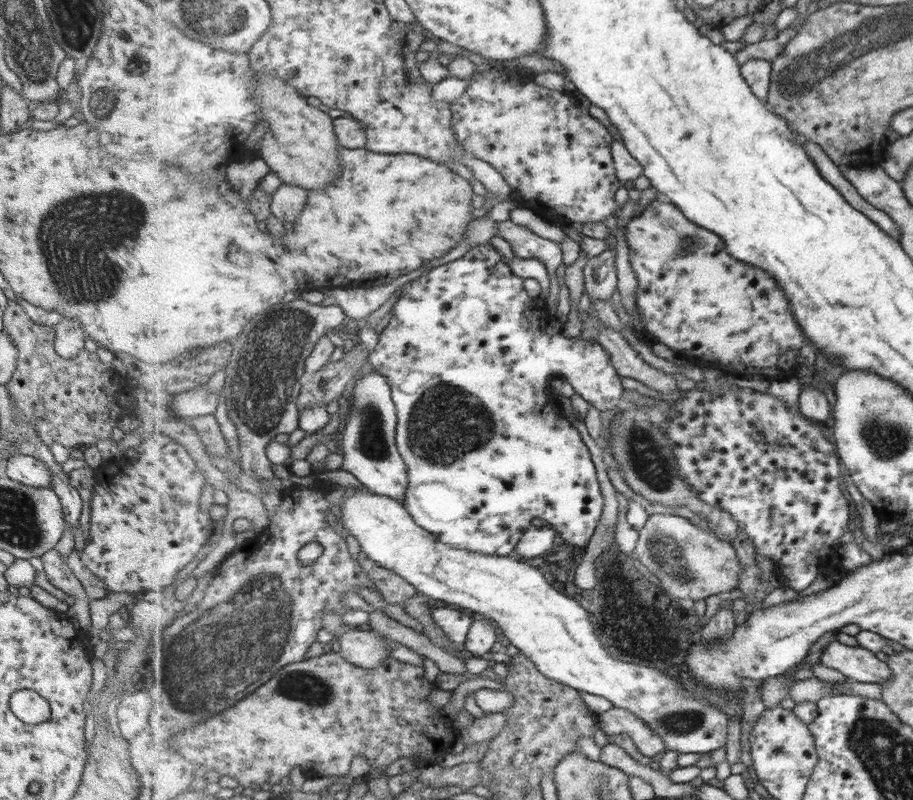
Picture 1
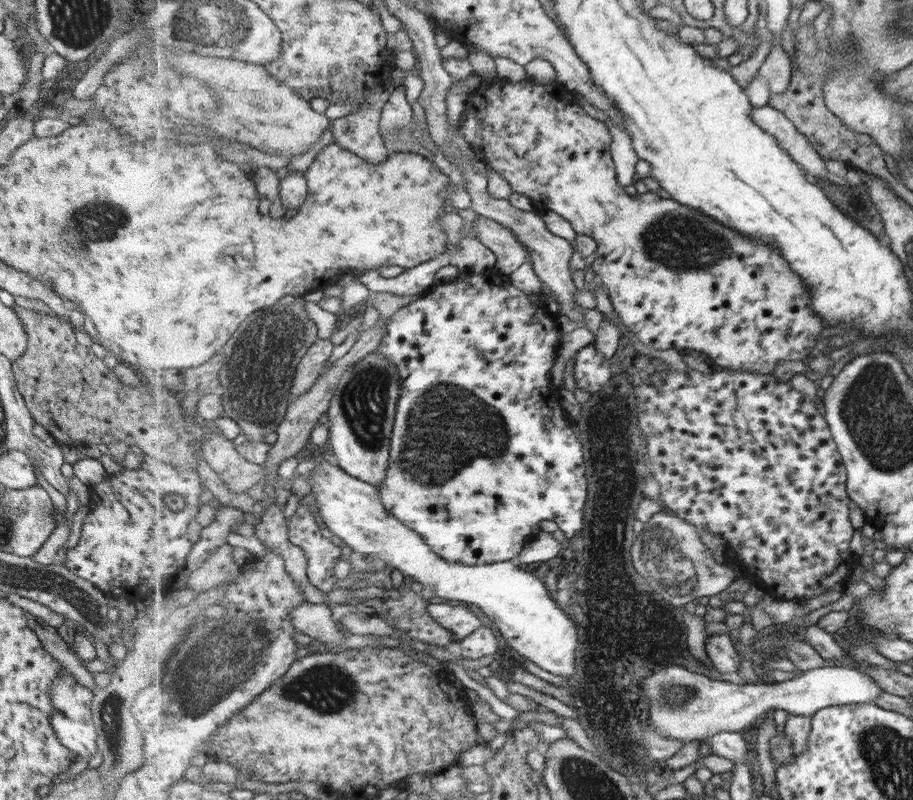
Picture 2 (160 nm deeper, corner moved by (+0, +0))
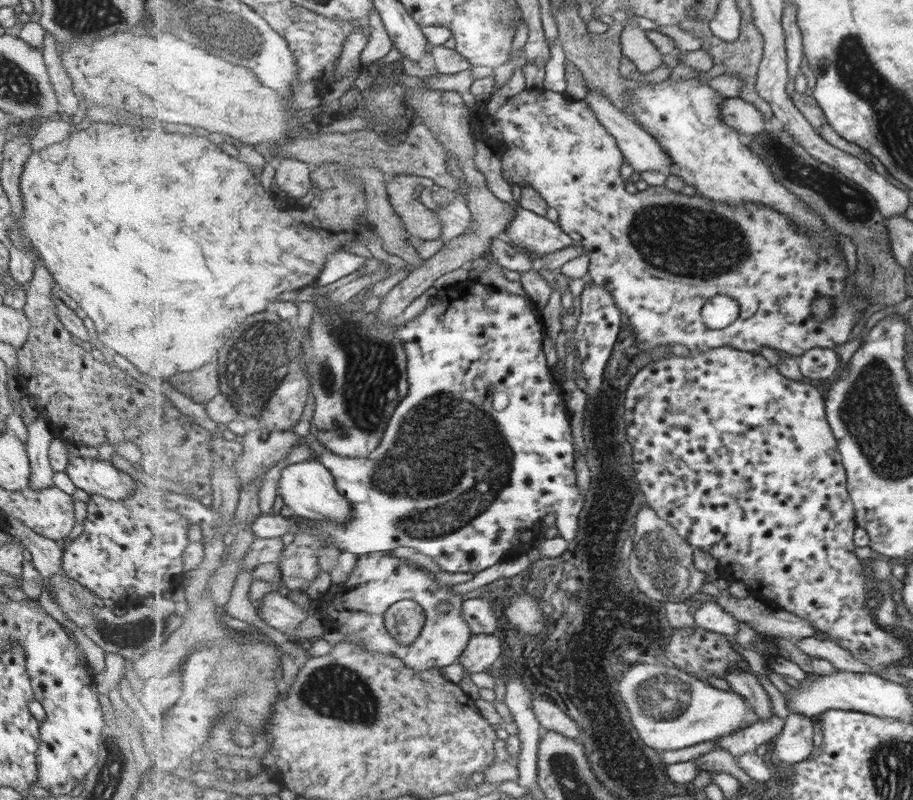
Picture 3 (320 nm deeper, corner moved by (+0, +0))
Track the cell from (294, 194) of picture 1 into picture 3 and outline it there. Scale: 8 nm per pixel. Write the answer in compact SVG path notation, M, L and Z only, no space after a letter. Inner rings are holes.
M281 159L273 178L289 197L303 198L311 188L313 167L302 160Z

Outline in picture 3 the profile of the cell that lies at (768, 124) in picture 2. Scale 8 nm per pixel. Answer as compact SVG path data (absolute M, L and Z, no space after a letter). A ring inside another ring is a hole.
M729 97L722 102L722 120L740 134L753 136L766 131L767 120L754 103L741 97Z

